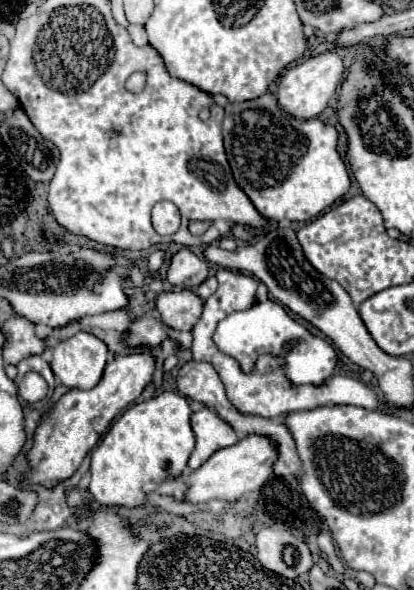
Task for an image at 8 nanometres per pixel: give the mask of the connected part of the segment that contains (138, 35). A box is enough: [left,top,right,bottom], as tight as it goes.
[129,26,149,46]

